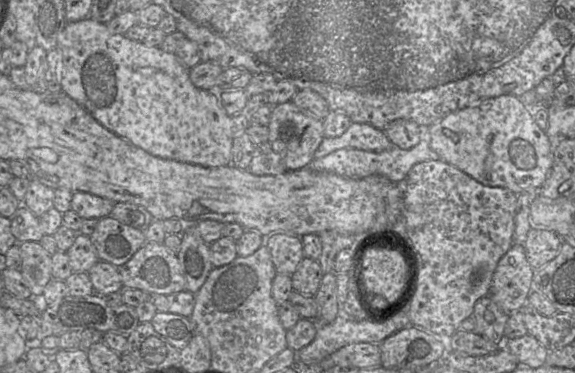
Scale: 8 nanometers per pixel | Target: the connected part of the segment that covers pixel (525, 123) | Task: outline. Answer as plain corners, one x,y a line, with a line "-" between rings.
502,95
502,96
498,96
498,97
494,97
494,98
489,98
489,99
485,99
482,100
480,102
478,102
477,104
471,105
469,107
454,111
448,115
446,115
445,117
443,117
442,119
438,120
437,122
431,124
428,127
428,131
429,131
429,135
430,135
430,141
429,141
429,145
430,148
436,153
436,155
439,157
439,159
457,167
458,169
460,169
461,171
463,171
464,173
466,173
467,175
469,175
470,177
472,177
473,179
475,179
476,181
487,185
487,186
497,186
497,187
503,187
506,189
509,189
510,191
512,191
515,194
521,193
524,190
538,190
538,195
539,195
539,188
543,185
544,181
547,179
549,173
550,173
550,169
552,166
552,161
553,161
553,157
552,157
552,152
551,152
551,146
550,146
550,141
545,133
545,131
543,131
538,124
535,122
534,118
533,118
533,110
529,107
527,107
523,101
519,98
519,96
514,96
514,95

